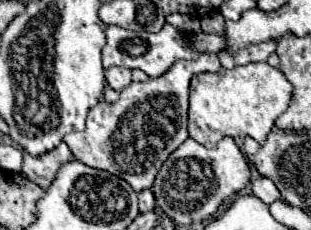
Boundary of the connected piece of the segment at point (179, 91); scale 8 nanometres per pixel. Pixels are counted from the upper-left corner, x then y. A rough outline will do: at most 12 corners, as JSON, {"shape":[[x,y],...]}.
{"shape":[[220,52],[178,60],[88,110],[64,142],[136,192],[188,138],[188,86]]}

